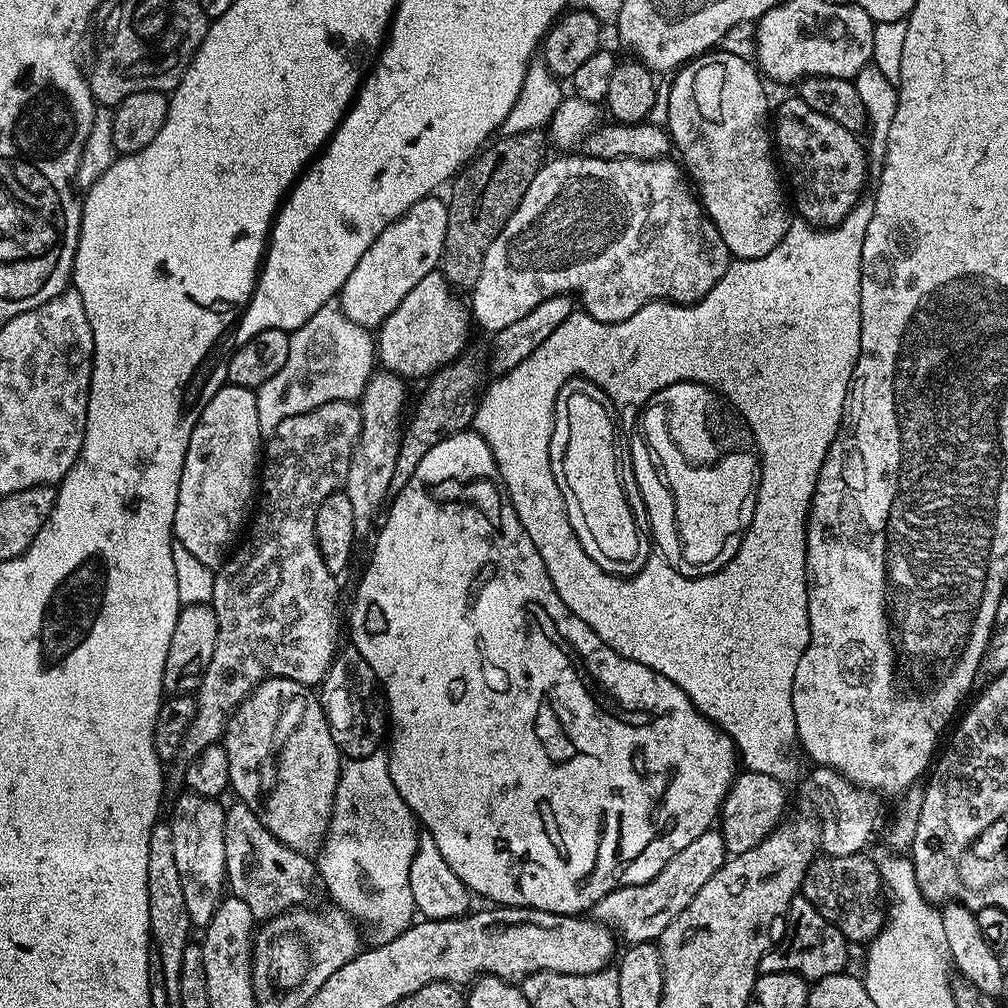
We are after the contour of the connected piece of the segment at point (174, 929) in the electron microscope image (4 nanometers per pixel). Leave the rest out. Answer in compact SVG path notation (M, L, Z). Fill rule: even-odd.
M158 822L150 834L150 848L146 862L146 890L150 902L150 930L154 951L161 958L162 978L166 986L166 1002L170 1006L180 1003L180 967L182 954L190 943L188 928L190 921L186 914L186 901L182 898L182 878L178 878L178 865L174 862L174 834L168 822Z

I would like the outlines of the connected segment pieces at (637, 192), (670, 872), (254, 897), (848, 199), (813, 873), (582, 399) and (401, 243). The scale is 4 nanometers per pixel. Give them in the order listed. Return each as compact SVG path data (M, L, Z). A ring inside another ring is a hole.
M560 154L557 160L549 159L543 164L522 202L518 202L512 217L486 250L482 274L470 292L470 316L488 334L526 318L538 302L557 294L575 294L578 300L580 295L583 311L598 322L613 324L630 318L630 314L653 300L698 301L726 274L730 263L726 242L722 242L722 234L718 234L675 159L603 160L572 155L576 154Z
M709 830L698 834L690 846L685 846L658 870L654 878L645 884L635 884L625 888L615 888L606 898L602 898L596 903L594 909L595 919L602 924L607 924L613 933L625 945L646 944L659 941L662 930L690 902L694 902L694 894L714 878L714 874L719 870L729 855L724 845L724 836L719 830Z
M244 803L228 804L224 813L224 871L231 895L250 906L250 914L263 922L274 910L287 910L309 903L312 887L318 884L318 868L307 855L283 844ZM312 861L312 864L311 862Z
M792 94L792 97L789 100L784 100L780 105L775 105L774 108L774 148L778 153L778 160L781 165L784 164L788 167L788 172L792 175L792 184L796 187L796 208L801 217L807 220L809 224L813 226L835 226L840 224L846 217L848 217L849 210L852 209L853 206L860 200L860 197L865 195L866 188L864 188L864 183L870 180L869 169L868 169L868 154L865 148L865 145L862 143L862 140L859 140L857 133L853 131L851 128L847 128L846 126L842 126L838 122L834 120L834 118L830 118L826 114L819 112L818 110L811 108L806 104L806 102L802 102L799 98L799 95Z
M855 852L845 856L824 854L813 860L812 865L808 867L807 874L804 876L802 894L816 907L818 914L822 914L822 918L832 921L844 933L845 937L852 942L855 942L855 940L863 940L863 942L872 940L880 933L881 927L886 920L885 913L882 911L882 904L880 908L882 883L879 870L876 868L873 857L864 852Z
M573 378L558 390L556 416L552 419L552 424L560 426L558 434L564 434L564 480L558 482L558 490L562 490L566 514L582 550L586 550L586 554L594 558L594 562L598 562L598 566L602 566L608 575L632 578L643 569L640 567L644 564L644 556L640 553L640 528L628 505L628 496L620 485L620 472L616 469L616 428L612 425L607 407L609 405L602 399L600 389L590 380Z
M433 194L414 202L414 206L410 206L406 214L390 222L386 230L382 230L382 234L374 238L370 250L366 250L366 254L358 258L358 266L350 270L350 278L346 278L338 297L340 309L344 311L346 318L350 318L350 322L369 330L379 329L384 323L385 316L398 310L402 298L406 298L406 294L410 294L410 290L414 290L414 286L418 286L418 282L422 282L426 274L435 272L441 267L448 225L448 206L443 199L439 200L438 197L439 195Z

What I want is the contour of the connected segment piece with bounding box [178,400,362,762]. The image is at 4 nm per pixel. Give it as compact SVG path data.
M339 400L338 402L326 402L326 406L318 406L306 414L294 414L294 418L286 418L286 422L282 422L282 426L278 426L278 430L267 437L266 455L263 457L262 467L258 472L258 503L255 505L254 515L250 520L252 541L248 544L248 557L245 558L244 564L240 560L235 560L235 558L229 559L216 572L216 577L214 578L214 594L210 603L214 614L218 618L218 643L214 645L214 658L210 658L210 666L206 666L206 674L202 678L199 688L194 693L196 697L196 713L180 743L178 756L181 761L187 762L193 760L195 756L200 755L200 751L203 748L217 743L226 731L230 714L235 712L241 702L248 697L248 694L253 692L269 676L277 676L284 682L316 686L323 681L325 674L328 673L328 667L332 665L332 657L338 651L335 620L337 577L330 570L326 570L326 562L320 553L320 547L316 541L316 515L318 514L320 503L331 492L338 492L343 489L346 478L348 477L348 471L350 470L352 455L356 449L356 443L360 440L361 430L362 418L360 417L359 407L351 400Z

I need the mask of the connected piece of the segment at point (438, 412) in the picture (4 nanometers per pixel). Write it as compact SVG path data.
M461 355L451 364L444 365L439 372L433 372L427 381L428 389L421 394L420 401L412 412L412 421L409 422L408 429L406 424L399 437L400 449L394 462L394 478L390 478L389 493L395 494L403 490L410 474L418 470L418 462L422 462L422 458L426 458L428 451L438 446L438 442L465 431L475 421L478 397L485 383L486 364L478 357L468 355Z

